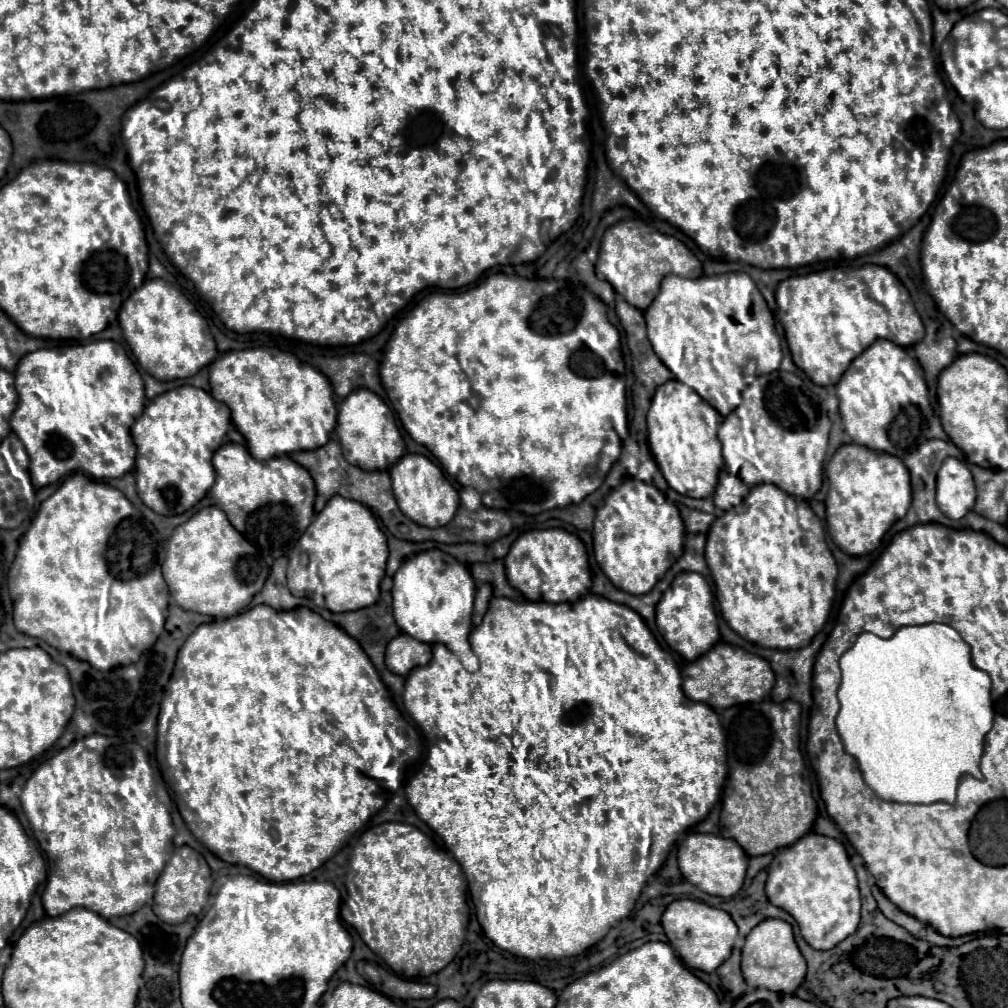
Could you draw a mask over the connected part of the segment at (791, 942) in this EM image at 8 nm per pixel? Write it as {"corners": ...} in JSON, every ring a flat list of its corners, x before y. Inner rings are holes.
{"corners":[[778,918,764,920,746,936,746,944,742,948,742,974,746,984,752,988,768,988,784,994,796,992,806,976,806,960,796,946,794,932,788,922]]}

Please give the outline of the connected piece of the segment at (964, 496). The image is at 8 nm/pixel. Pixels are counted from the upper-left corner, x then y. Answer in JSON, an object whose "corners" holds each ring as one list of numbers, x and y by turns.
{"corners":[[946,458,938,470,938,508,952,520,968,514,976,502,976,486,972,472,958,458]]}

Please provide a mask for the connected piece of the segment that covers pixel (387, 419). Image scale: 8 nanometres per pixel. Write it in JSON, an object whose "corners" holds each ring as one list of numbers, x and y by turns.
{"corners":[[358,388,350,392,338,410,336,434,340,436,340,446,344,458,364,470,390,470,400,456,404,456,404,440,398,432,392,410,374,392]]}

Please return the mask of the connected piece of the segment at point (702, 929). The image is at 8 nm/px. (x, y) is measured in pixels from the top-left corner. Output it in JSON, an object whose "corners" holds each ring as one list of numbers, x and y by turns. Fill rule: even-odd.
{"corners":[[690,898,674,900,662,914,662,926,670,944,678,950,680,958,690,968,702,972,714,972,730,956,730,950,738,936,738,928,728,912]]}

